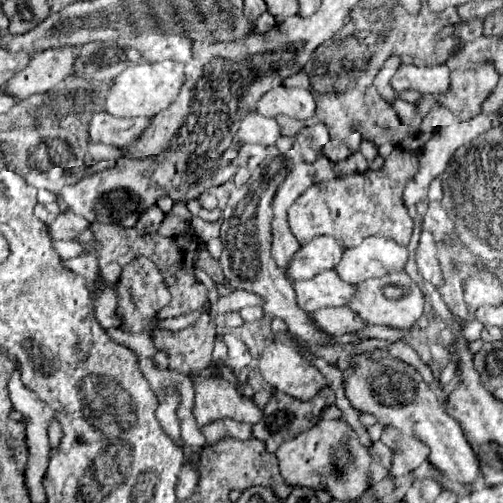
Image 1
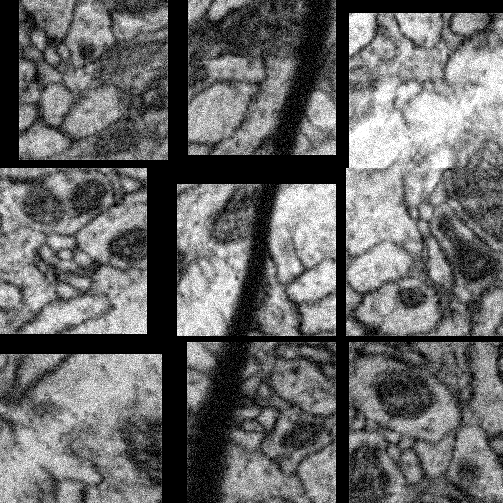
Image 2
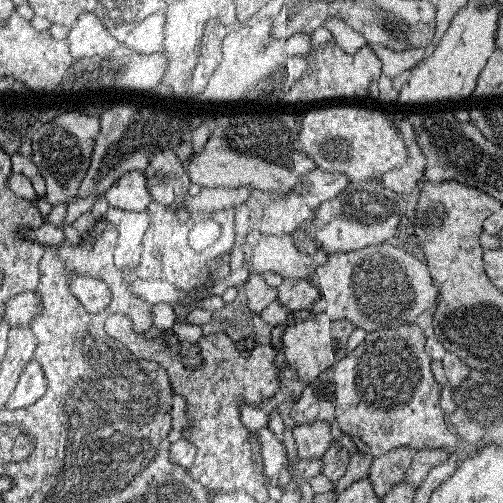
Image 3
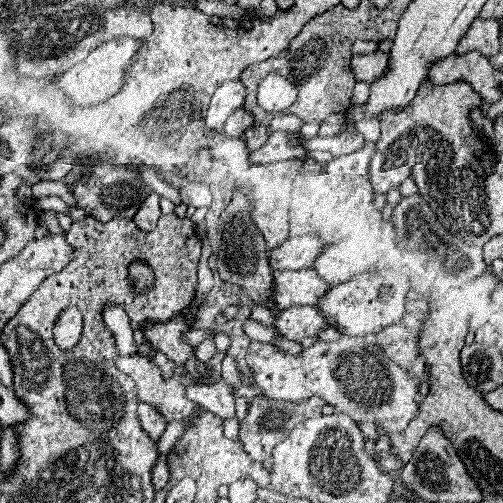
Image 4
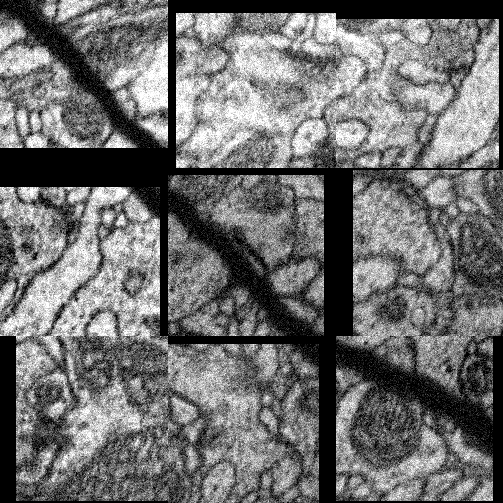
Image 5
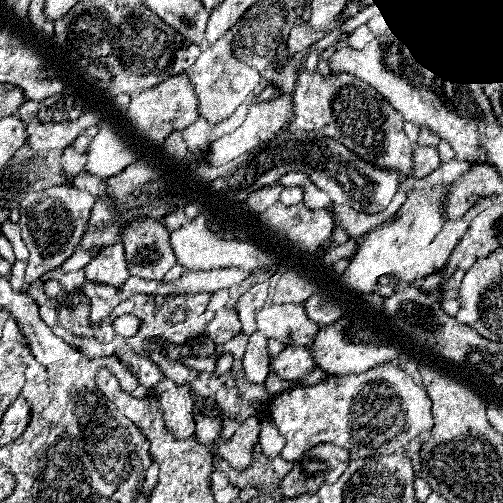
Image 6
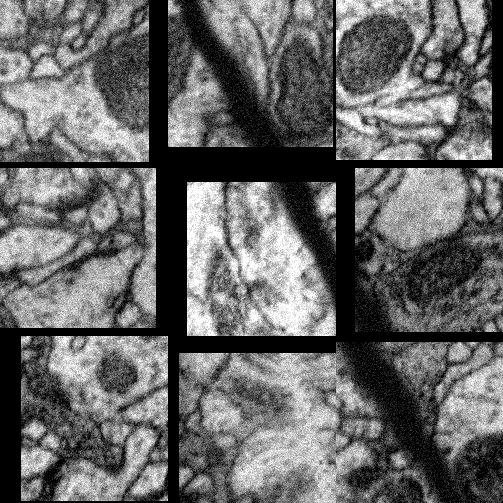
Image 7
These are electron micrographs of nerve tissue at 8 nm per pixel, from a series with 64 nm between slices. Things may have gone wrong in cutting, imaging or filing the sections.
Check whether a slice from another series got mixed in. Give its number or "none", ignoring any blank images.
7

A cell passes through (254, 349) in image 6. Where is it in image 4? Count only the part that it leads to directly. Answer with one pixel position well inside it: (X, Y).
(264, 334)

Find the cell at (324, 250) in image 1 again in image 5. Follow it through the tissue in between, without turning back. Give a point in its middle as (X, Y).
(290, 279)

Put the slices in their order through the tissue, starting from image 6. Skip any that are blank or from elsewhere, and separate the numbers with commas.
6, 3, 5, 4, 2, 1

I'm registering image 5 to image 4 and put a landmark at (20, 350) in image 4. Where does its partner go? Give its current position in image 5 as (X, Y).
(78, 341)

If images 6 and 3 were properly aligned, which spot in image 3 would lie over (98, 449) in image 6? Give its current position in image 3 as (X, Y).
(116, 395)

